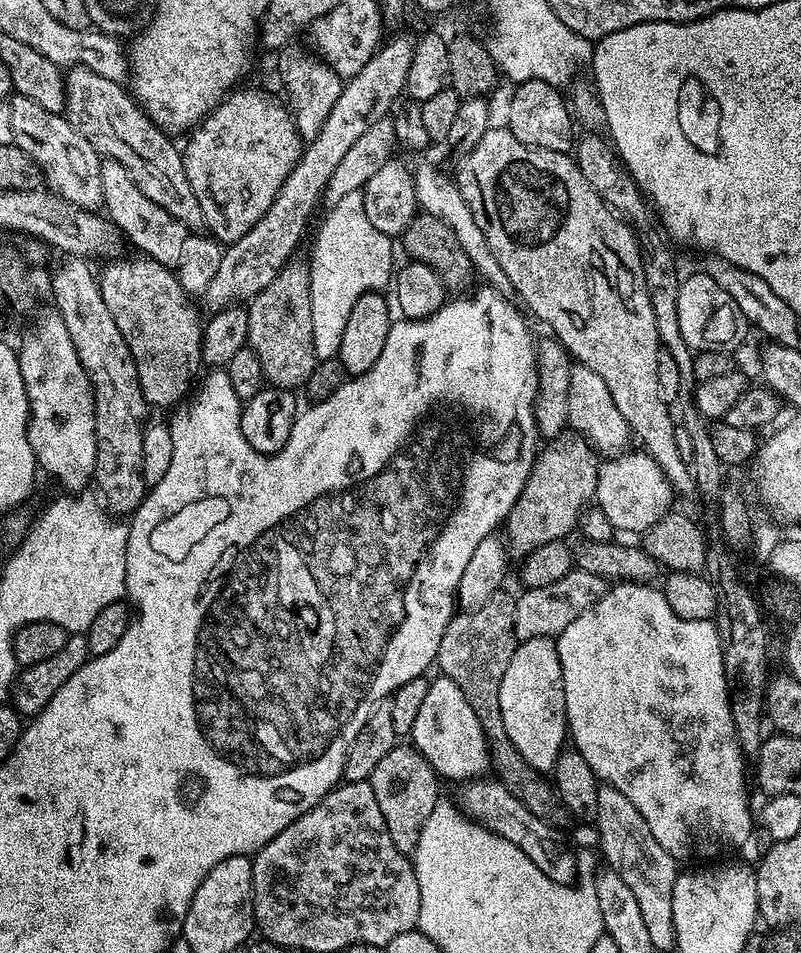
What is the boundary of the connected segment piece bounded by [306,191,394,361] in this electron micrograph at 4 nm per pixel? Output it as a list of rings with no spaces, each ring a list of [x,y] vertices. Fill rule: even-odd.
[[[363,191],[346,194],[342,202],[331,205],[327,211],[328,217],[321,222],[312,244],[312,257],[306,260],[310,274],[312,341],[317,361],[339,353],[342,330],[346,330],[354,302],[367,292],[383,293],[384,287],[387,284],[389,287],[394,280],[393,237],[382,234],[382,230],[374,230],[370,218],[366,218]]]

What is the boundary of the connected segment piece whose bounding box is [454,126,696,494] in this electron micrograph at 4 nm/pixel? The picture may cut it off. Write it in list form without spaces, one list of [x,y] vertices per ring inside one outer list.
[[[506,126],[488,128],[486,134],[482,134],[482,142],[478,142],[478,146],[474,146],[474,150],[470,150],[470,154],[463,156],[459,164],[460,169],[454,172],[456,184],[460,188],[462,198],[466,198],[466,206],[470,206],[470,214],[474,214],[474,222],[478,222],[478,227],[482,229],[482,235],[485,236],[494,258],[498,258],[498,266],[502,266],[506,278],[510,278],[512,292],[524,299],[523,307],[529,313],[532,311],[552,331],[549,333],[559,340],[561,346],[565,348],[576,364],[585,364],[590,370],[594,370],[594,374],[598,374],[598,378],[602,378],[602,382],[606,382],[606,386],[610,390],[610,398],[614,398],[614,406],[618,406],[622,418],[626,418],[631,435],[635,439],[637,436],[640,439],[639,447],[656,459],[658,466],[664,471],[664,477],[672,484],[673,493],[695,493],[695,478],[689,461],[680,457],[678,441],[674,439],[678,424],[674,419],[673,409],[670,407],[669,401],[664,400],[658,390],[658,354],[662,351],[662,347],[658,327],[655,326],[654,308],[651,306],[650,294],[647,292],[646,278],[643,277],[642,258],[636,234],[623,225],[616,214],[604,204],[602,198],[598,196],[594,187],[590,186],[575,159],[569,153],[526,146],[522,142],[518,142],[518,138],[514,138],[514,134]]]

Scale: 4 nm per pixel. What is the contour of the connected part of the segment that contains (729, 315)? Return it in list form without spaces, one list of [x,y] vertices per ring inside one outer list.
[[[696,270],[693,276],[686,275],[679,281],[677,314],[679,329],[693,353],[727,352],[735,353],[735,348],[747,338],[750,325],[739,310],[734,299],[718,286],[704,271]]]

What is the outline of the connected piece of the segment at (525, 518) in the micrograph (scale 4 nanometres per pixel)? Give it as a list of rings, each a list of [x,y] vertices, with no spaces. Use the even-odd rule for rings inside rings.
[[[571,430],[561,432],[539,449],[530,478],[526,486],[522,486],[518,502],[502,525],[509,557],[529,556],[538,550],[538,546],[564,540],[571,532],[577,531],[580,515],[593,503],[596,495],[598,474],[602,471],[602,464],[596,459],[596,449],[583,436]]]

